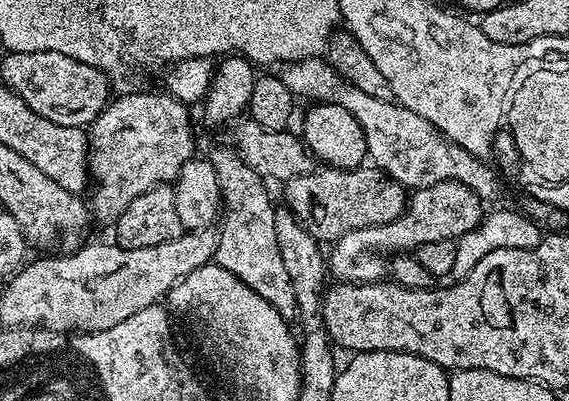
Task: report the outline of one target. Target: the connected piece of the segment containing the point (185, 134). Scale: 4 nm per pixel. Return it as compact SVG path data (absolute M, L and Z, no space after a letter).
M150 90L118 95L89 128L90 173L95 186L92 215L97 222L117 224L136 197L153 187L173 184L184 165L195 158L191 108L169 93L157 95Z

